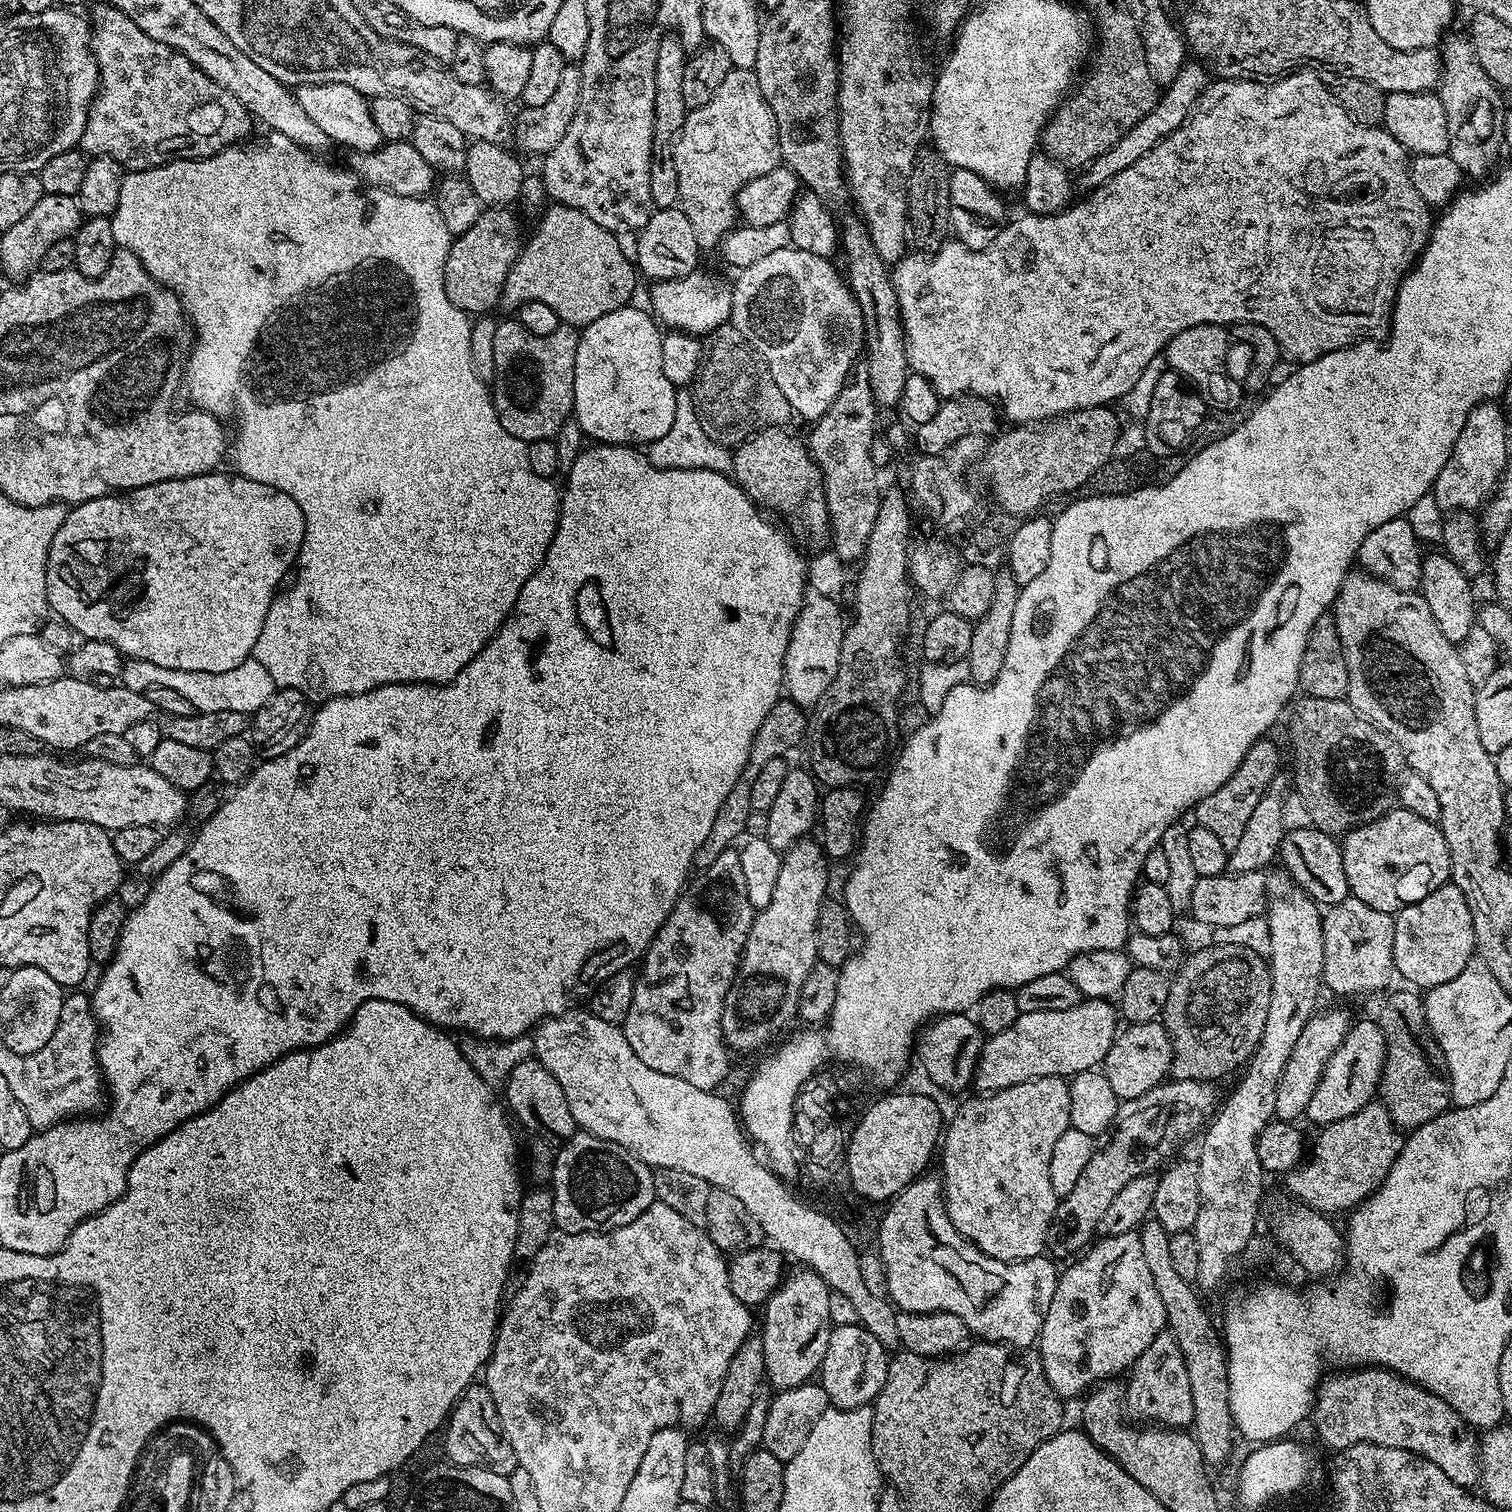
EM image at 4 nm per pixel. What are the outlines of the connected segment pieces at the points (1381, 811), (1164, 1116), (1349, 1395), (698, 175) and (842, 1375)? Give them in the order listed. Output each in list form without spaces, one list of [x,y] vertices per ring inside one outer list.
[[[1301,695],[1295,704],[1291,709],[1292,725],[1288,728],[1292,735],[1292,768],[1296,771],[1294,788],[1300,791],[1300,796],[1308,807],[1308,816],[1312,819],[1309,821],[1323,832],[1340,838],[1345,832],[1351,832],[1360,824],[1374,822],[1397,807],[1398,785],[1406,765],[1403,750],[1389,738],[1387,732],[1356,712],[1347,699]]]
[[[1169,1078],[1154,1086],[1154,1090],[1146,1090],[1146,1094],[1141,1094],[1139,1098],[1123,1101],[1116,1111],[1116,1122],[1110,1129],[1112,1141],[1105,1148],[1104,1145],[1097,1147],[1090,1162],[1086,1162],[1086,1170],[1082,1170],[1074,1190],[1057,1203],[1056,1215],[1048,1227],[1047,1251],[1072,1257],[1083,1253],[1093,1243],[1098,1221],[1102,1214],[1106,1214],[1118,1190],[1134,1178],[1155,1173],[1177,1155],[1175,1152],[1179,1144],[1186,1143],[1211,1121],[1218,1108],[1216,1088],[1215,1083],[1207,1080]]]
[[[1365,1366],[1351,1370],[1340,1370],[1321,1379],[1316,1390],[1316,1403],[1312,1405],[1310,1424],[1316,1427],[1320,1440],[1331,1450],[1349,1448],[1355,1444],[1377,1444],[1406,1450],[1434,1462],[1450,1482],[1465,1490],[1477,1487],[1480,1479],[1480,1458],[1478,1455],[1478,1436],[1469,1425],[1438,1394],[1426,1390],[1421,1384],[1407,1380],[1388,1368]]]
[[[733,68],[726,78],[722,78],[722,86],[714,90],[714,98],[710,98],[706,106],[689,111],[674,144],[674,162],[678,170],[678,207],[686,214],[686,218],[690,218],[690,226],[694,226],[694,238],[698,238],[700,249],[715,249],[724,236],[737,227],[736,196],[742,186],[762,174],[770,174],[770,170],[782,164],[776,119],[766,98],[762,98],[762,86],[758,86],[753,69]]]
[[[859,1323],[833,1327],[830,1342],[826,1346],[826,1358],[818,1373],[818,1383],[824,1387],[829,1401],[837,1408],[862,1408],[871,1405],[882,1390],[888,1373],[889,1353]]]

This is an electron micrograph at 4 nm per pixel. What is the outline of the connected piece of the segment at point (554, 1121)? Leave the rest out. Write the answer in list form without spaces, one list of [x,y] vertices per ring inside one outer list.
[[[535,1058],[518,1062],[518,1066],[510,1070],[510,1078],[504,1083],[502,1096],[515,1123],[520,1123],[526,1131],[544,1140],[563,1142],[578,1130],[574,1114],[570,1114],[570,1102],[566,1102],[566,1094],[562,1094],[562,1086],[558,1086],[558,1078],[554,1078],[554,1074],[550,1074],[550,1070],[546,1070],[546,1066],[542,1066]]]

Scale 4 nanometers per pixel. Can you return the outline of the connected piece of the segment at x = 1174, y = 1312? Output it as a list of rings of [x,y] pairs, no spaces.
[[[1149,1218],[1140,1225],[1138,1235],[1142,1242],[1142,1254],[1146,1257],[1146,1267],[1150,1269],[1150,1278],[1154,1278],[1158,1298],[1162,1298],[1167,1331],[1178,1342],[1178,1350],[1182,1350],[1182,1358],[1186,1362],[1186,1374],[1190,1374],[1190,1398],[1194,1398],[1194,1418],[1190,1431],[1202,1450],[1205,1464],[1224,1464],[1232,1456],[1232,1443],[1238,1440],[1238,1433],[1230,1410],[1228,1350],[1224,1347],[1221,1329],[1217,1321],[1216,1324],[1212,1321],[1207,1306],[1200,1301],[1193,1281],[1183,1280],[1176,1273],[1170,1255],[1169,1232],[1157,1220]]]

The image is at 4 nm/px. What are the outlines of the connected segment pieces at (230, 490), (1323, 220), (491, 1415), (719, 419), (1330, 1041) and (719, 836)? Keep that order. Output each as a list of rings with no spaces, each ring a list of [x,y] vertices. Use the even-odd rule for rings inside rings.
[[[224,471],[163,480],[150,486],[129,488],[119,494],[109,494],[75,505],[65,515],[62,526],[58,526],[54,542],[50,542],[50,554],[46,562],[49,609],[71,626],[77,637],[110,642],[120,651],[121,657],[129,660],[154,662],[158,666],[167,666],[170,670],[222,674],[226,670],[234,670],[234,666],[249,659],[254,650],[254,642],[258,642],[258,634],[262,631],[262,622],[266,622],[266,614],[272,601],[277,599],[276,587],[283,582],[287,572],[289,575],[290,569],[296,563],[296,557],[300,555],[300,547],[304,541],[304,515],[302,510],[298,510],[298,502],[294,502],[290,494],[282,494],[282,490],[274,490],[274,486],[266,486],[262,482],[254,482],[245,476]]]
[[[1311,70],[1290,72],[1273,79],[1271,82],[1261,82],[1259,79],[1217,79],[1215,82],[1209,83],[1208,89],[1202,93],[1184,124],[1178,126],[1173,133],[1158,142],[1144,157],[1138,158],[1132,166],[1127,167],[1126,170],[1122,170],[1121,173],[1115,174],[1104,185],[1100,185],[1096,189],[1089,191],[1084,196],[1086,197],[1085,200],[1078,201],[1079,199],[1077,199],[1071,206],[1054,212],[1051,216],[1023,214],[1024,216],[1018,217],[1017,220],[1009,219],[1005,223],[1004,229],[998,234],[998,238],[994,238],[994,242],[990,246],[986,246],[977,252],[973,248],[967,248],[959,240],[952,238],[941,244],[931,255],[925,254],[920,250],[913,251],[913,256],[912,253],[904,255],[891,269],[890,277],[892,286],[896,291],[896,297],[898,298],[898,306],[900,307],[900,321],[904,327],[904,345],[906,346],[906,358],[908,359],[909,369],[915,375],[926,378],[930,382],[930,386],[934,386],[934,390],[941,398],[964,398],[971,394],[973,397],[983,401],[995,402],[1002,413],[1003,419],[1005,416],[1006,419],[1013,420],[1010,421],[1013,425],[1036,426],[1041,422],[1051,420],[1053,417],[1064,416],[1068,412],[1078,411],[1080,408],[1108,406],[1114,402],[1111,400],[1120,400],[1123,396],[1125,399],[1134,390],[1135,382],[1141,377],[1142,370],[1146,369],[1150,360],[1163,353],[1165,346],[1170,342],[1170,338],[1174,338],[1174,334],[1182,334],[1182,330],[1190,330],[1190,326],[1202,326],[1203,324],[1231,326],[1235,323],[1266,326],[1266,330],[1270,330],[1270,334],[1274,334],[1274,338],[1280,344],[1281,353],[1287,359],[1289,356],[1290,359],[1296,360],[1295,362],[1299,362],[1300,364],[1314,362],[1334,350],[1346,348],[1348,345],[1356,343],[1357,340],[1375,337],[1377,335],[1375,332],[1379,328],[1387,329],[1392,314],[1392,304],[1396,300],[1396,292],[1400,289],[1400,284],[1404,280],[1404,277],[1412,271],[1416,260],[1424,253],[1424,248],[1428,245],[1428,237],[1432,235],[1434,216],[1431,216],[1433,213],[1430,211],[1430,205],[1424,201],[1422,194],[1418,194],[1418,190],[1414,190],[1414,182],[1410,180],[1410,174],[1408,173],[1408,165],[1410,163],[1409,153],[1405,152],[1401,144],[1389,132],[1384,131],[1383,127],[1365,126],[1356,123],[1352,119],[1351,114],[1341,106],[1339,100],[1330,91],[1330,88],[1328,92],[1327,86],[1320,79],[1321,77]]]
[[[473,1382],[460,1395],[446,1421],[443,1436],[447,1459],[461,1468],[485,1468],[508,1477],[518,1466],[514,1450],[500,1428],[498,1406],[494,1406],[494,1398],[490,1398],[490,1390],[483,1383]]]
[[[731,323],[722,325],[706,336],[702,344],[703,352],[700,365],[696,371],[696,378],[690,385],[693,402],[696,404],[697,416],[704,416],[703,430],[722,447],[732,450],[744,440],[751,440],[752,435],[761,432],[763,428],[779,428],[787,425],[788,419],[793,419],[794,413],[790,402],[786,402],[786,394],[778,390],[778,382],[768,373],[763,360],[756,355],[756,351],[742,338],[742,334]]]
[[[1332,1008],[1329,1012],[1317,1011],[1308,1019],[1302,1030],[1302,1038],[1294,1042],[1290,1062],[1286,1062],[1286,1070],[1282,1070],[1282,1078],[1278,1082],[1278,1099],[1274,1101],[1275,1119],[1296,1122],[1299,1116],[1303,1117],[1307,1113],[1310,1098],[1314,1098],[1314,1090],[1318,1087],[1322,1072],[1326,1070],[1326,1062],[1330,1062],[1334,1050],[1342,1046],[1353,1023],[1353,1017],[1348,1017],[1340,1008]]]
[[[787,698],[780,699],[772,707],[770,714],[766,714],[762,726],[758,726],[758,734],[754,734],[754,742],[750,746],[750,758],[742,770],[740,780],[734,786],[734,790],[730,790],[730,794],[726,794],[726,799],[723,800],[718,815],[714,817],[714,826],[710,826],[710,834],[706,834],[706,842],[702,842],[702,846],[698,846],[695,862],[697,869],[703,870],[706,866],[712,865],[714,858],[718,858],[718,854],[733,847],[745,835],[745,833],[743,834],[744,827],[747,826],[748,819],[753,819],[754,816],[750,806],[750,786],[757,780],[758,773],[762,771],[762,766],[766,766],[766,762],[770,762],[775,756],[787,757],[788,751],[798,747],[800,740],[802,744],[809,728],[810,720],[805,709],[798,707],[793,700]]]

